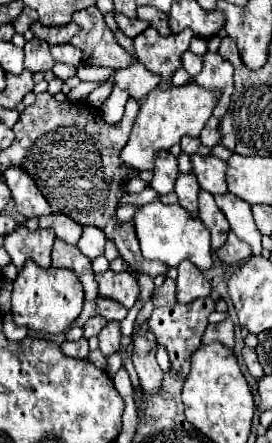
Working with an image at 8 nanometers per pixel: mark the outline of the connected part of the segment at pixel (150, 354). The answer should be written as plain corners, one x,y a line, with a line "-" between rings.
146,324
140,328
140,332
138,332
138,336
136,336
132,362
134,362
134,368
136,368
136,372
138,372
142,390
144,390
148,396
154,396
154,394
158,394
160,388
162,388
164,372
162,372
162,368
160,368
158,362
156,362
154,344
148,342
148,340
144,338
144,334
146,334

